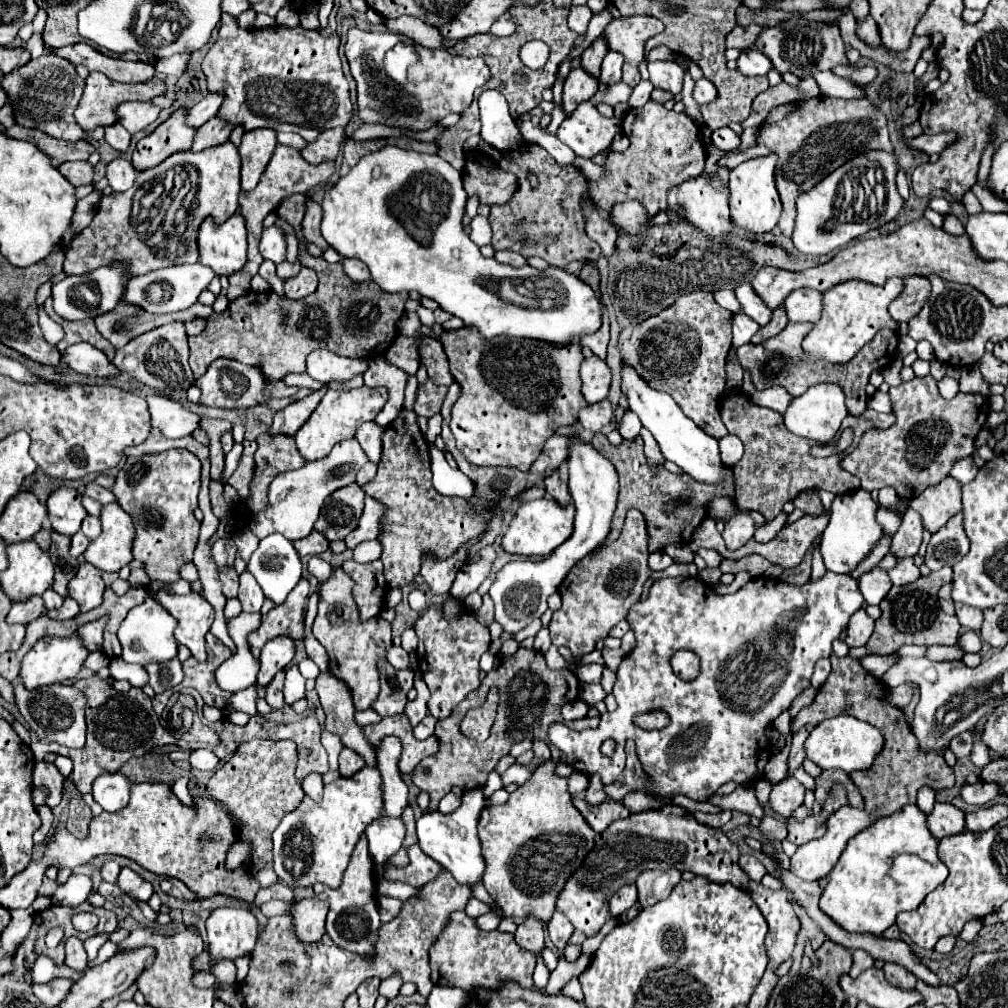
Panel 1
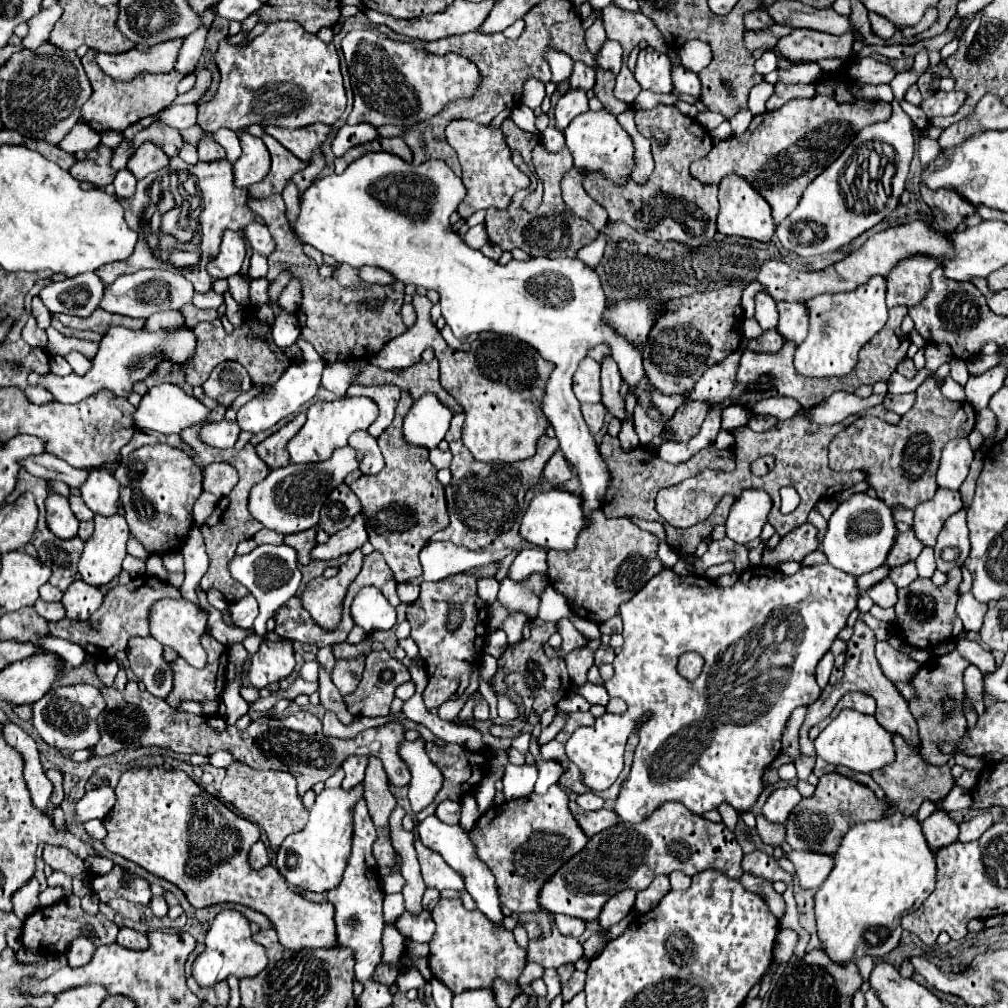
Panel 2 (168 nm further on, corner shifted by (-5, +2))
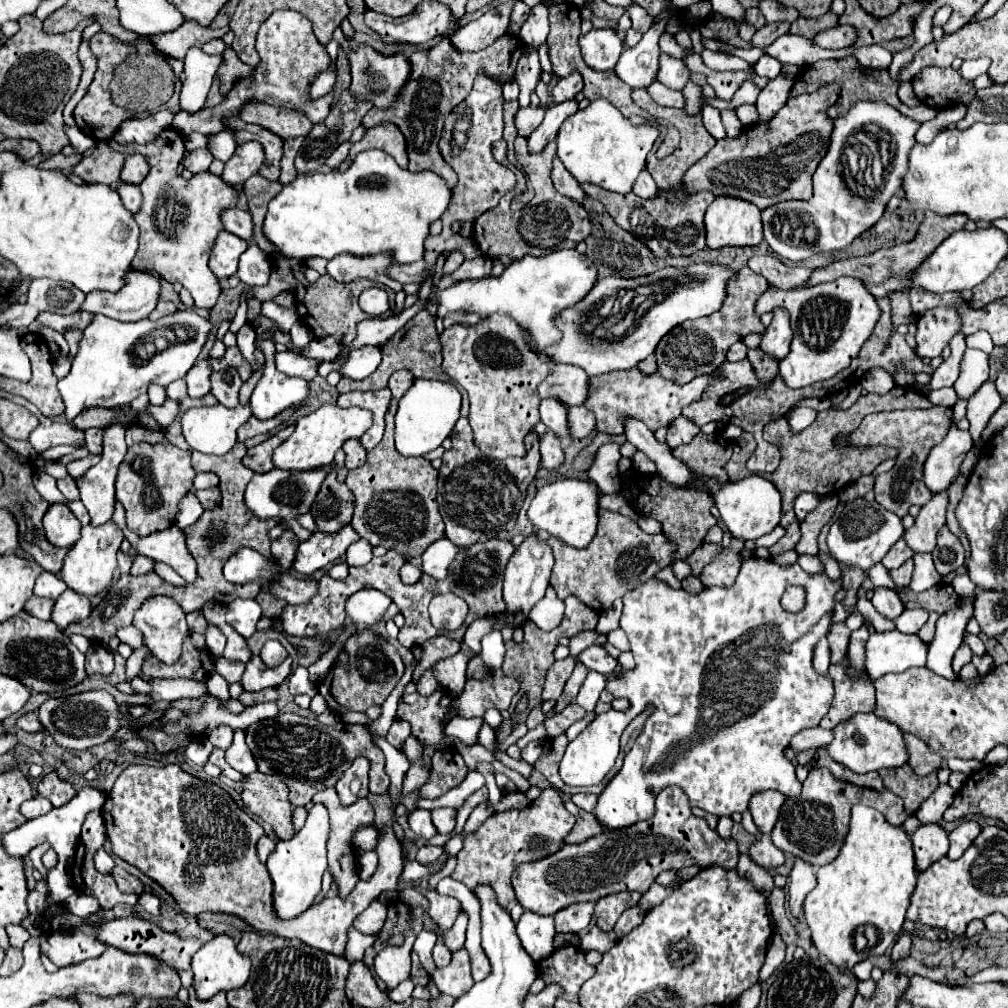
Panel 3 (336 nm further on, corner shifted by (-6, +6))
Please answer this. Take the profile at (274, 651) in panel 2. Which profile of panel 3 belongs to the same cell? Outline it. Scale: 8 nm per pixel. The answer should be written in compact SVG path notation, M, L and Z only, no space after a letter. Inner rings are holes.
M253 656L247 662L241 684L245 690L251 690L251 692L257 692L257 690L263 690L269 686L277 688L289 676L289 672L291 672L291 658L285 658L283 664L269 668L263 664L263 660L259 656Z

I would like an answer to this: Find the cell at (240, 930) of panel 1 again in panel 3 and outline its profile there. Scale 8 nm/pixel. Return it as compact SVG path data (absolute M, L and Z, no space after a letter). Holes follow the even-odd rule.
M215 934L205 946L199 948L199 952L193 956L193 988L197 990L199 1000L209 1000L219 990L231 990L241 988L249 980L251 972L251 958L241 954L237 950L237 942L227 934Z

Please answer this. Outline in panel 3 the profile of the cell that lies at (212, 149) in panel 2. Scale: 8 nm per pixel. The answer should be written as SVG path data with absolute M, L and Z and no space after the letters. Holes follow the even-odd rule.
M197 148L185 158L185 168L197 174L197 172L205 172L211 166L211 162L213 162L213 154L209 152L209 148Z

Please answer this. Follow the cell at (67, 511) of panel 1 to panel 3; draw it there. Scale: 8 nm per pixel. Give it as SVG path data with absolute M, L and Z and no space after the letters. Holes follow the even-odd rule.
M51 504L43 524L47 540L55 546L73 546L81 536L81 522L73 516L67 504Z

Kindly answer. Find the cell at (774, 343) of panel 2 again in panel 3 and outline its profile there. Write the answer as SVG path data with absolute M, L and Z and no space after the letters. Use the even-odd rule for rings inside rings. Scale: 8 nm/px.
M755 348L755 350L749 350L747 352L747 358L751 362L751 366L755 368L757 376L763 380L763 382L769 382L771 378L777 376L779 372L779 360L765 354L761 348Z

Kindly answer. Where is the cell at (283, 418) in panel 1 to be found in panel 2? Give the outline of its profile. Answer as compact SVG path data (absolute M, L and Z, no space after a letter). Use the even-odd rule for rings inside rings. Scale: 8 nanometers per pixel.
M300 412L292 422L288 422L284 428L280 428L276 434L272 434L270 438L266 438L256 446L256 454L266 462L268 468L282 468L290 464L286 444L304 426L304 420L306 420L306 412Z

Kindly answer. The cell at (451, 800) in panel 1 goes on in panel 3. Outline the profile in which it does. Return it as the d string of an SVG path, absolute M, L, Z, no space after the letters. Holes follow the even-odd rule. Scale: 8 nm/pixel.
M435 808L433 810L433 824L439 834L451 834L455 828L455 808Z

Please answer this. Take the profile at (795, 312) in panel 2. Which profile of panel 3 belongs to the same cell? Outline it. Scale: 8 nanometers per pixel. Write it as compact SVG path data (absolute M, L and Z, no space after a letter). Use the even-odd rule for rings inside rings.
M775 308L773 320L767 326L767 332L763 334L761 346L767 354L775 358L785 358L789 354L791 340L793 340L793 328L791 328L789 312L785 308Z

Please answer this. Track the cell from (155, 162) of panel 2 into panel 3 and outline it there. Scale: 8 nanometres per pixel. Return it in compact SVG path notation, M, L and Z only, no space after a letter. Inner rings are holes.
M135 152L125 158L125 166L121 170L121 180L131 184L141 184L141 180L149 174L149 162L143 154Z

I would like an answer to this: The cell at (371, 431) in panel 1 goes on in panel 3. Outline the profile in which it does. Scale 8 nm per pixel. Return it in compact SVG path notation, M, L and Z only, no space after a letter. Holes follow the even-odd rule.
M349 438L347 444L343 444L343 450L345 450L345 454L347 454L345 466L347 466L349 470L365 464L365 460L367 460L367 450L365 450L363 444L359 442L359 438Z

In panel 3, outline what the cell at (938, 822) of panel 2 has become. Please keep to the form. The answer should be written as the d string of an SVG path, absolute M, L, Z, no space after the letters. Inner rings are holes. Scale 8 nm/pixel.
M921 824L911 840L919 872L931 866L931 862L943 858L949 850L949 834L939 824Z

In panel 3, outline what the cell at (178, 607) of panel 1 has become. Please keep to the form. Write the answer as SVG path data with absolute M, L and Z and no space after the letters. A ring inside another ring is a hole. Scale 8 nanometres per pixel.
M153 596L139 612L135 612L133 624L143 632L145 646L165 664L175 664L181 658L183 640L189 634L183 608L167 598Z

